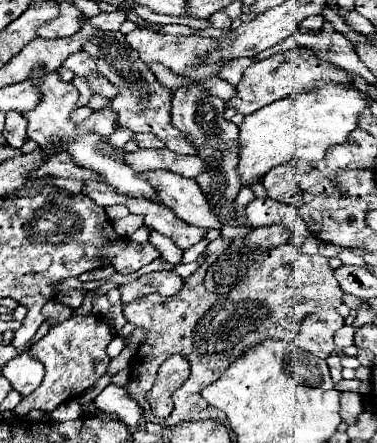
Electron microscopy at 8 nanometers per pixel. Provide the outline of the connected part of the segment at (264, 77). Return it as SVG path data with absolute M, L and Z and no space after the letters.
M287 51L287 53L277 53L271 55L265 61L257 61L253 65L249 65L243 73L243 79L237 85L237 95L233 99L229 99L225 105L237 109L241 115L251 115L257 109L285 97L291 93L299 93L301 91L301 75L305 71L305 53L303 55L295 55L295 51Z

